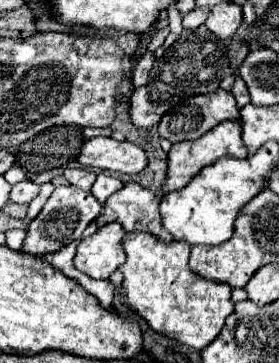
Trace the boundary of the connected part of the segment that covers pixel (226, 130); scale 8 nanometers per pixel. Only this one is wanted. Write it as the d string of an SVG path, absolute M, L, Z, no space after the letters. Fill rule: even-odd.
M240 120L238 122L222 122L220 126L216 126L216 130L204 134L204 138L174 144L172 150L168 152L168 176L166 176L162 194L182 190L190 182L190 178L196 176L204 166L208 166L208 164L216 162L218 158L224 158L224 156L232 156L232 158L246 158L248 156L248 150L246 150L246 146L242 142Z

